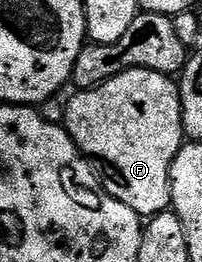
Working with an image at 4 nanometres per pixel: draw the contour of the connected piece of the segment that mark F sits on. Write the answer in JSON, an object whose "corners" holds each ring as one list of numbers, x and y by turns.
{"corners":[[128,69,96,85,94,89,74,92,71,103,67,103,63,127,86,158,99,166,105,190,119,199,119,203,127,203,127,207,131,207,131,211,143,219,164,213,172,206,171,167,186,140,185,125,181,122,181,90,172,76,150,69]]}

